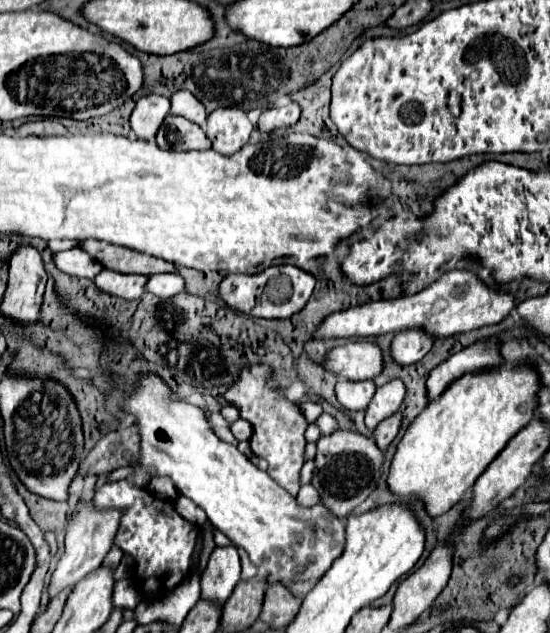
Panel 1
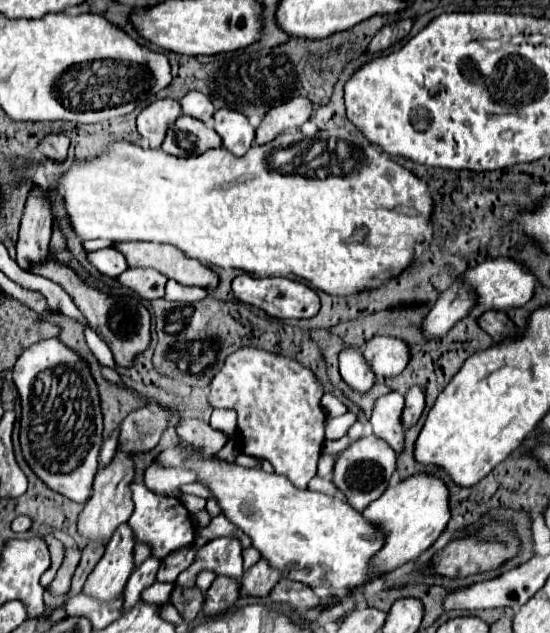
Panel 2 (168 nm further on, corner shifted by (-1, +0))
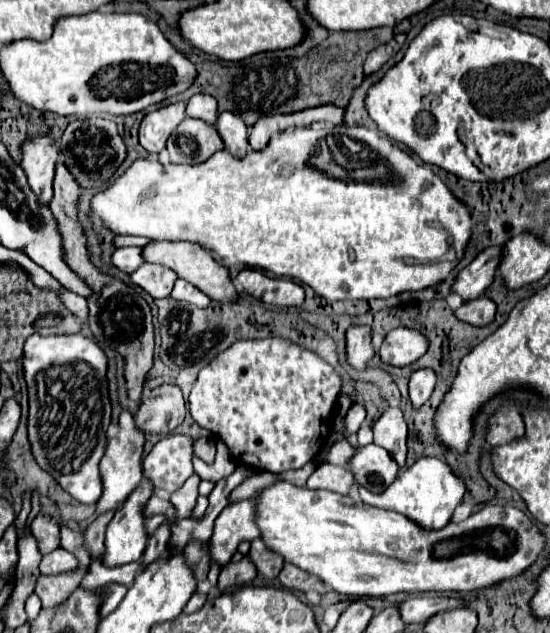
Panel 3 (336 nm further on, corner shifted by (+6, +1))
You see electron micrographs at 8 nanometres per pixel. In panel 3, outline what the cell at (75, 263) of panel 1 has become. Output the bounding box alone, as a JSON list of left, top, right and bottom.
[111,246,145,274]

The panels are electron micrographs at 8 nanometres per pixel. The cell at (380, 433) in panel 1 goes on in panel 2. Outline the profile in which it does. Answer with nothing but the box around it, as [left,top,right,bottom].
[402,387,424,429]

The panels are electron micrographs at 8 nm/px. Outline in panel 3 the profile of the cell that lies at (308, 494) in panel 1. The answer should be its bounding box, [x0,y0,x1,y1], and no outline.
[307,464,355,494]

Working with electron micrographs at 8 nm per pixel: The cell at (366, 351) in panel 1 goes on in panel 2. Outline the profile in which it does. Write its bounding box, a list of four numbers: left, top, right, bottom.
[362,337,410,377]

